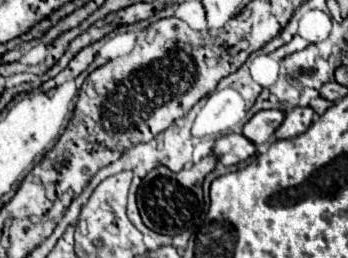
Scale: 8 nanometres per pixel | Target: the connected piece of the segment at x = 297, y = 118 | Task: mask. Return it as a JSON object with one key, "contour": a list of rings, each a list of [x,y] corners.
{"contour":[[[296,106],[294,110],[290,110],[284,116],[284,122],[276,130],[276,138],[292,138],[292,136],[298,136],[300,132],[304,132],[312,124],[312,118],[314,118],[314,110],[310,106],[306,106],[306,108]]]}

